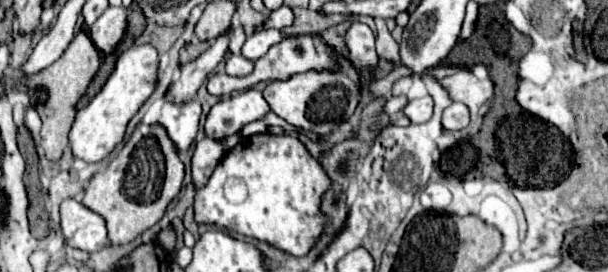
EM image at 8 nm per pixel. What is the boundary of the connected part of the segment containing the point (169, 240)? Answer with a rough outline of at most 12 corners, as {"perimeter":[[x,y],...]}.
{"perimeter":[[172,227],[158,233],[158,245],[168,249],[176,247]]}

